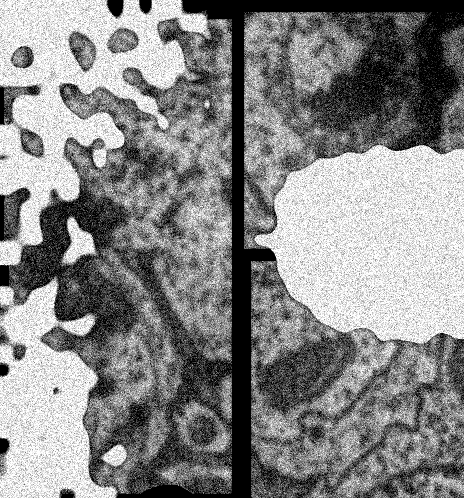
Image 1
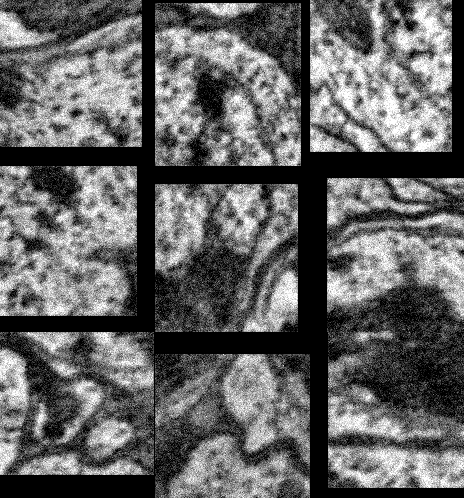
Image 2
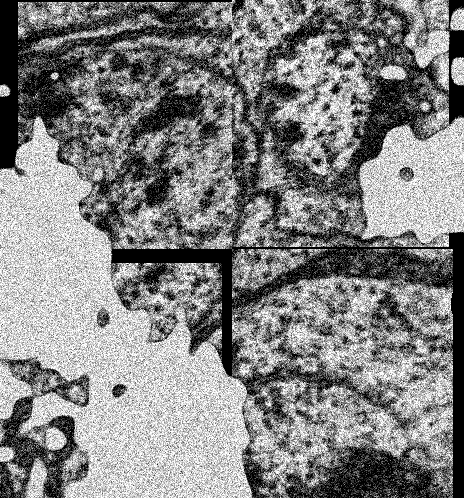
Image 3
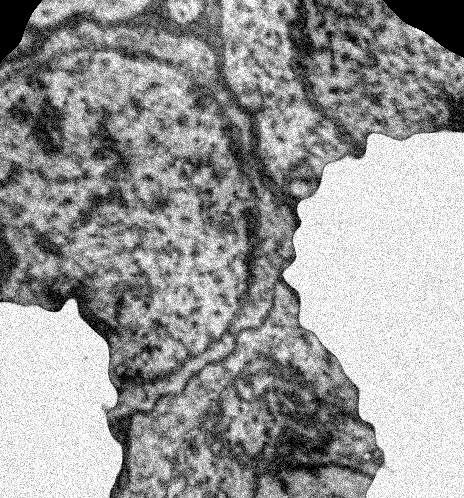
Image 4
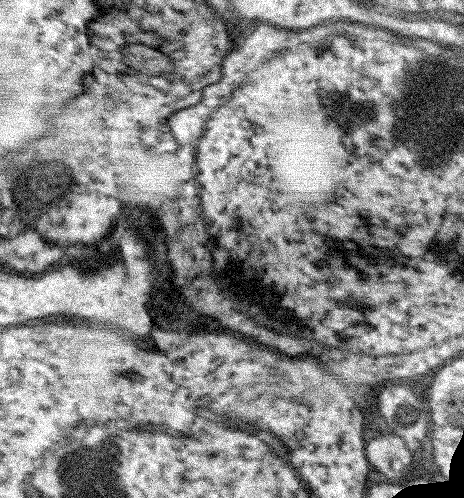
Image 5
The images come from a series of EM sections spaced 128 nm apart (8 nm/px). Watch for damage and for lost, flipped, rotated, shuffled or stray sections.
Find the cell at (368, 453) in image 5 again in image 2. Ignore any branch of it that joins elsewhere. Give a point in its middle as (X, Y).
(108, 436)

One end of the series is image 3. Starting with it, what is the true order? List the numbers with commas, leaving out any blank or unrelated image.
3, 4, 5, 1, 2

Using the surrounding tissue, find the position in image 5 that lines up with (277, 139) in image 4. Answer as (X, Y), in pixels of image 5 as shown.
(241, 352)

